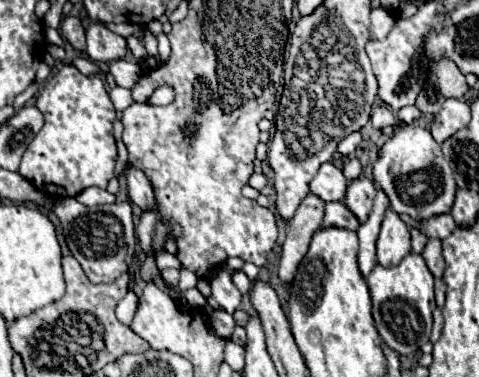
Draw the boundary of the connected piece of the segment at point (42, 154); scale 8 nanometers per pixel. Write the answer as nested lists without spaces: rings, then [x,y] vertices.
[[[61,64],[45,82],[35,106],[45,112],[45,126],[27,146],[19,174],[51,198],[77,196],[89,186],[105,188],[115,176],[117,146],[113,138],[115,108],[101,78],[83,76],[75,66]]]

